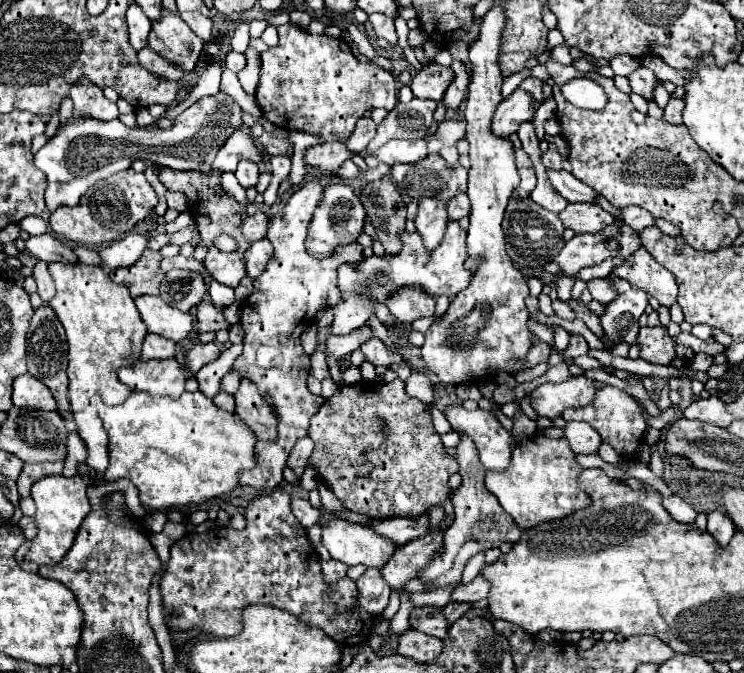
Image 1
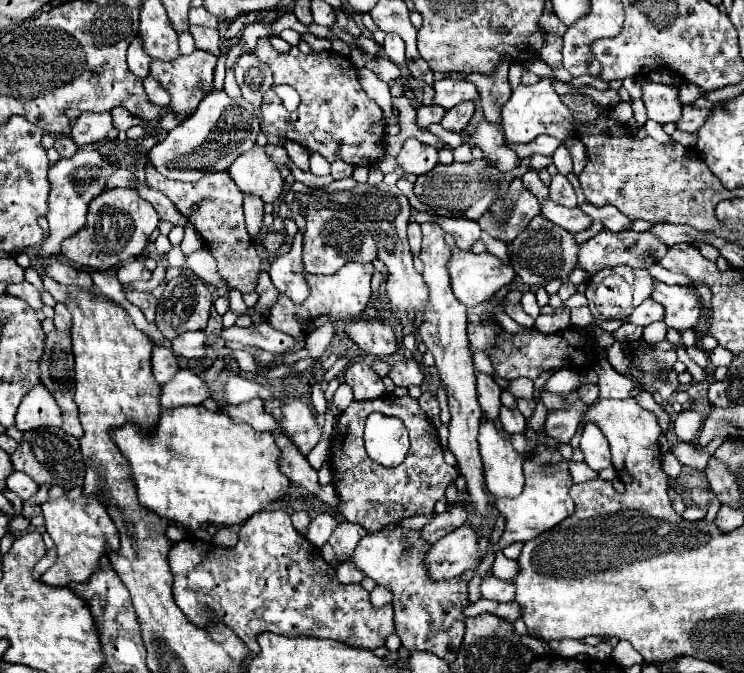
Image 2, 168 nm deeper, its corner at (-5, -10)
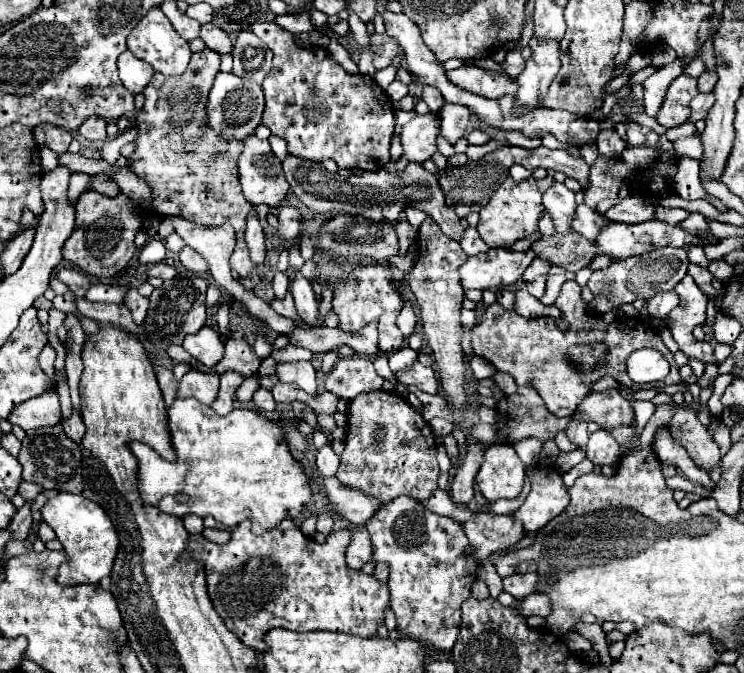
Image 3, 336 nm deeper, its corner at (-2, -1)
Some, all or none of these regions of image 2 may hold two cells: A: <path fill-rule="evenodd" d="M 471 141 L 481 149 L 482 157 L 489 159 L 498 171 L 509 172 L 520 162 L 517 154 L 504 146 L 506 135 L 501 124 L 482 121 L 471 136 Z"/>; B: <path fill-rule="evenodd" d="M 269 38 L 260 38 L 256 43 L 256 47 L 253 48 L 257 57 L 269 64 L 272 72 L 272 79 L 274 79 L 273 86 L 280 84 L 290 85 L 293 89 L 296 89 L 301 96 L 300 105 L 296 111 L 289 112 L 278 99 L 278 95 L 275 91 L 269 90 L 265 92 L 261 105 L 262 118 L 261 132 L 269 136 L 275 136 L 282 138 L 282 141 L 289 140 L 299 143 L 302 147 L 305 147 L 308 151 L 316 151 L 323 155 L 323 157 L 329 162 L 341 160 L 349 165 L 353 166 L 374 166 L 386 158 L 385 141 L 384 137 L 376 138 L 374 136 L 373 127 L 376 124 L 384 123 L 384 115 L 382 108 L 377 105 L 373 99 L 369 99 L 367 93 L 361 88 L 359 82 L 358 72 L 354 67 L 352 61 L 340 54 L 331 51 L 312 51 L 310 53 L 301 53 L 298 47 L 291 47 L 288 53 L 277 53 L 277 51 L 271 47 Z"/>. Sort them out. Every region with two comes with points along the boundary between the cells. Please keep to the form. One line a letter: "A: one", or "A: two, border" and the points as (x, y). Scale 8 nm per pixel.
A: one
B: one

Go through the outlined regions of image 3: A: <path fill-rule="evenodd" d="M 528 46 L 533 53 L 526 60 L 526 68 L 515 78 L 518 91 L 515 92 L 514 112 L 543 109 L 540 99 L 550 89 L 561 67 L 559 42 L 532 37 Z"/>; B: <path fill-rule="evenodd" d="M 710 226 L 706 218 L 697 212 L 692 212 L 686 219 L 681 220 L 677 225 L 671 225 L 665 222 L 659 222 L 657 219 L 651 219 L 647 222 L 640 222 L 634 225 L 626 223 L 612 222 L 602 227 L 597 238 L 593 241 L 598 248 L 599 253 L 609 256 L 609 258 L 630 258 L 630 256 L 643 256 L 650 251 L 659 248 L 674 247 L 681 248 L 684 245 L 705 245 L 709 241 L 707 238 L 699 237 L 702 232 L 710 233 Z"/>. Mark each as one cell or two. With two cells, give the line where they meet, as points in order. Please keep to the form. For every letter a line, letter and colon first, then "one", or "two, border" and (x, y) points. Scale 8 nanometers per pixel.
A: one
B: two, border (677, 226), (688, 231), (698, 237)

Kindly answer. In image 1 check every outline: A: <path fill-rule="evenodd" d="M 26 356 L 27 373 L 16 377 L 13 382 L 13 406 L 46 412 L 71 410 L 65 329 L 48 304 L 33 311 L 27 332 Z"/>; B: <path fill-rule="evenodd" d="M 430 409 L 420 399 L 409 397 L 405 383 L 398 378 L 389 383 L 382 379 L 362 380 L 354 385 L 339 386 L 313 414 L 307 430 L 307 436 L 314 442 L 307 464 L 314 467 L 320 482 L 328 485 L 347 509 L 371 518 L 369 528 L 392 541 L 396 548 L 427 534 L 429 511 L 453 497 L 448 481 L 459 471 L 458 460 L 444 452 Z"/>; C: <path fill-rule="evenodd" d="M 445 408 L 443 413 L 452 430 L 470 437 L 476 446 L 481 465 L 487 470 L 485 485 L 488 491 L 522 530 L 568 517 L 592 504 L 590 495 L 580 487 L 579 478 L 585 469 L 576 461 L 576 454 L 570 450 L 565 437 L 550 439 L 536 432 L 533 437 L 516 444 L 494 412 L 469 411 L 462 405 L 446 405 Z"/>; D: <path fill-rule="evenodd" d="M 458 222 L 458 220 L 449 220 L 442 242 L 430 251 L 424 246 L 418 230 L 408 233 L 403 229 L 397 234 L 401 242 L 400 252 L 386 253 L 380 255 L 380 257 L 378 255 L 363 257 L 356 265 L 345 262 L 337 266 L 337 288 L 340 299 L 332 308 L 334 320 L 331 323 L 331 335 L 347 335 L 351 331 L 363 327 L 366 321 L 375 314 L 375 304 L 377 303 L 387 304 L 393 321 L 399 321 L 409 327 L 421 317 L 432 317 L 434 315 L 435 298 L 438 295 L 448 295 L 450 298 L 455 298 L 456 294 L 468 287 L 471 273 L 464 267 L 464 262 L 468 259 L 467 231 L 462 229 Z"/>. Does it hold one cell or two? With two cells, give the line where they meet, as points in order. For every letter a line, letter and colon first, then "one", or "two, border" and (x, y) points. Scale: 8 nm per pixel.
A: two, border (27, 372), (39, 379), (48, 389), (56, 402), (57, 410)
B: two, border (427, 514), (420, 514), (413, 518), (389, 517), (373, 520)
C: two, border (516, 444), (511, 450), (510, 460), (505, 468), (487, 470)
D: two, border (434, 298), (416, 287), (404, 287), (397, 291), (387, 303)

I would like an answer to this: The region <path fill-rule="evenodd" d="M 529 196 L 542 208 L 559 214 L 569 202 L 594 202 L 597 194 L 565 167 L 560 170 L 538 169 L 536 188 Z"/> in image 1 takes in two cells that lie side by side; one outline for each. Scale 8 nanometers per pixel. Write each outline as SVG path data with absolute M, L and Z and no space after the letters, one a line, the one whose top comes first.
M568 167L560 170L544 168L549 179L549 184L552 184L554 190L564 197L565 201L570 203L579 202L594 202L597 197L596 191L576 179L569 172Z
M544 168L538 169L536 188L531 191L529 196L542 208L556 214L564 211L569 203L553 189L552 184L549 184Z

